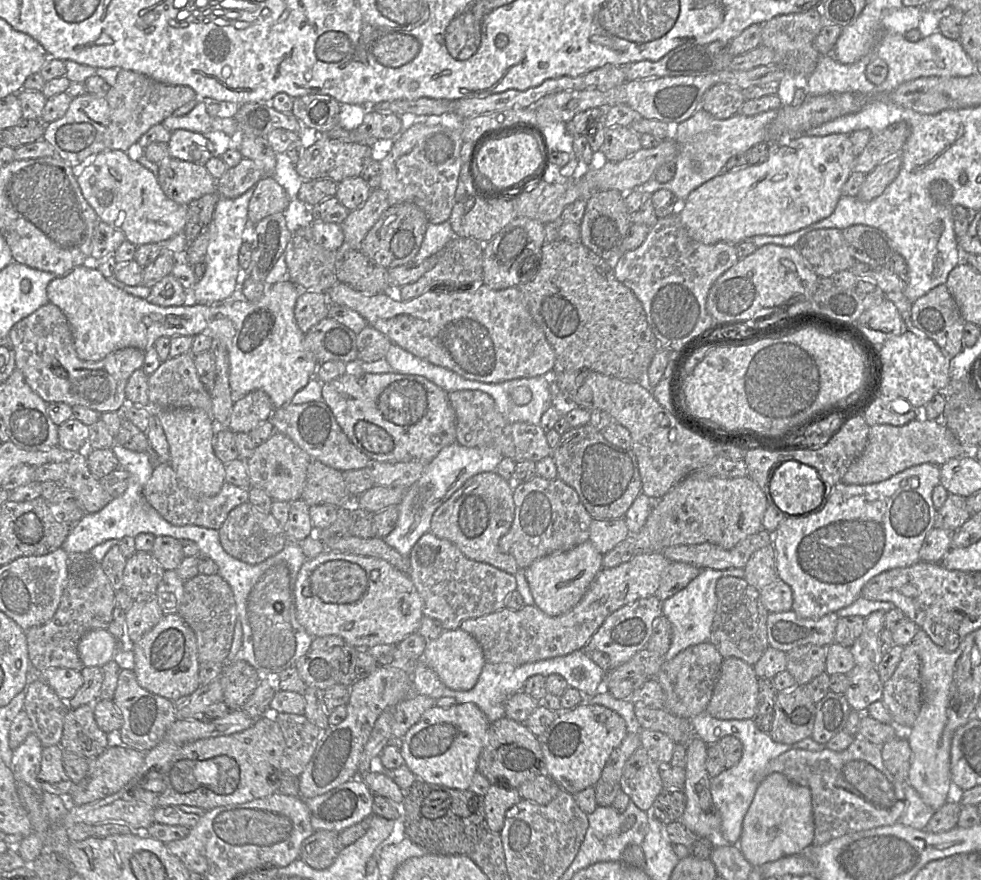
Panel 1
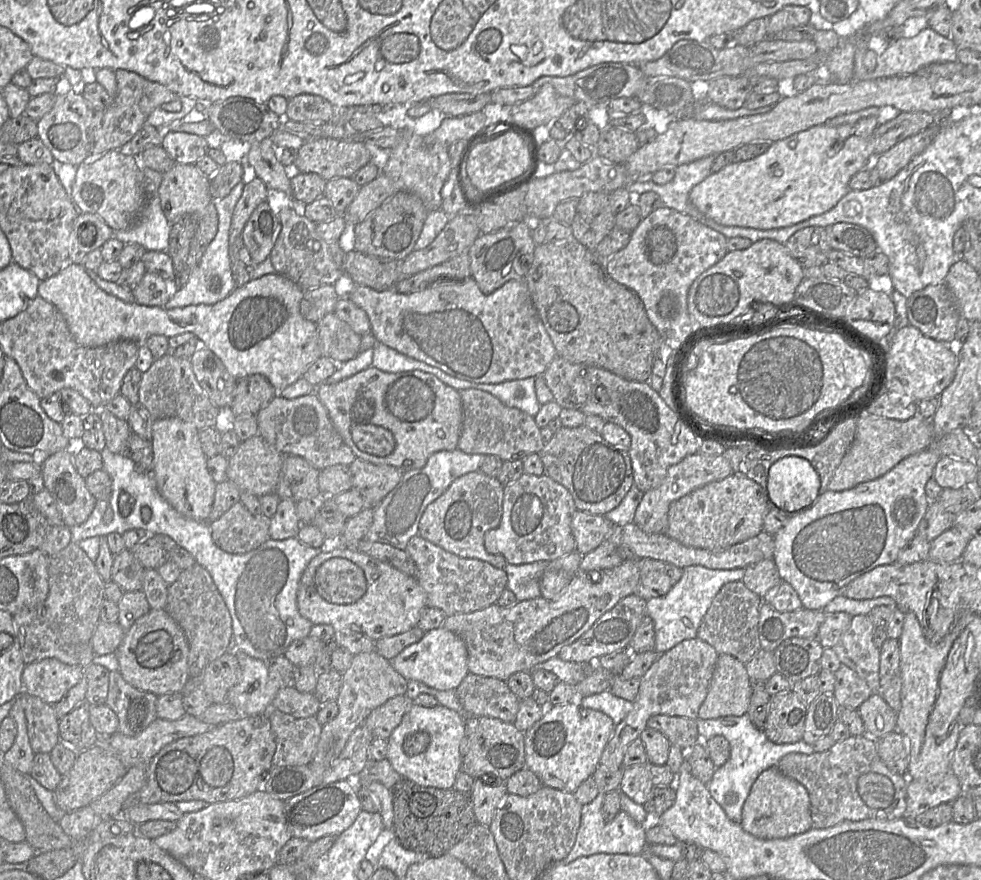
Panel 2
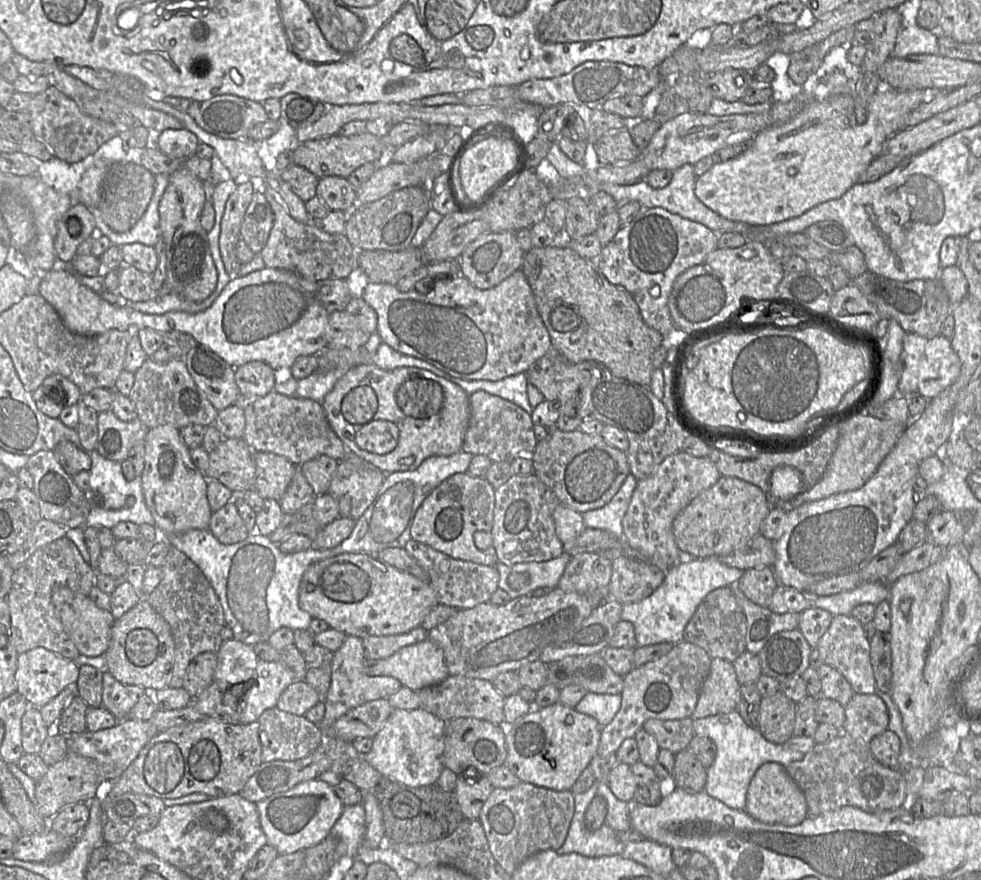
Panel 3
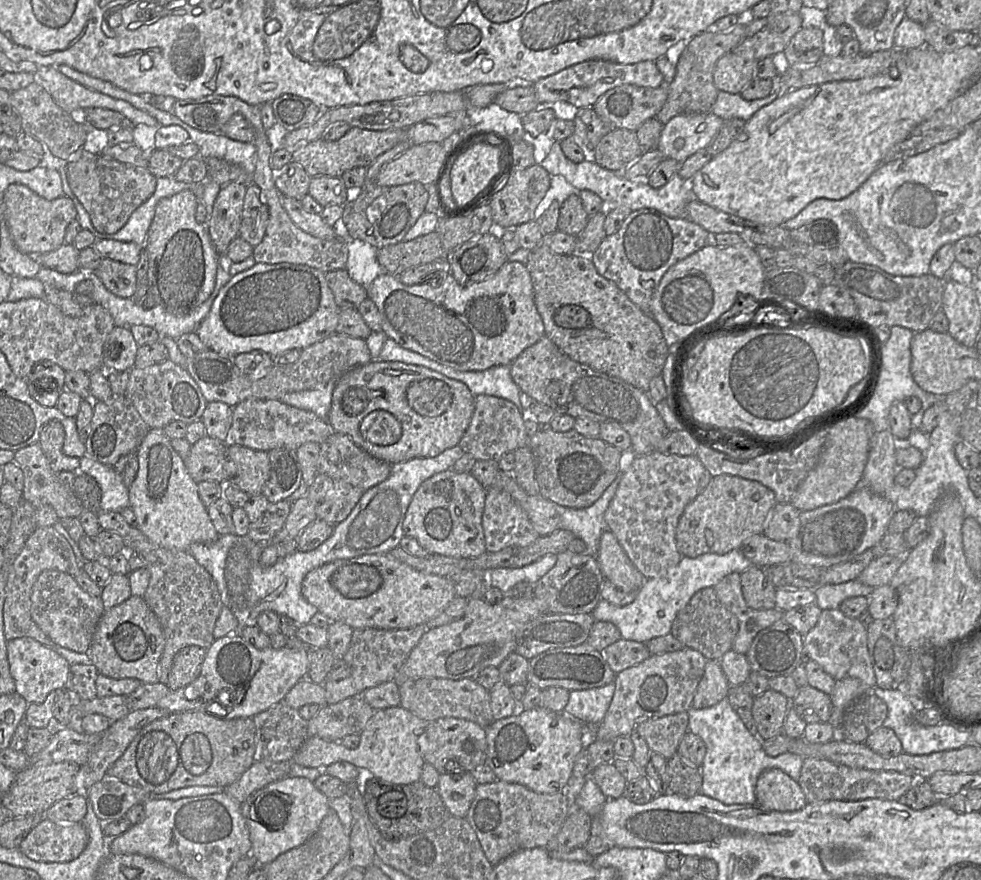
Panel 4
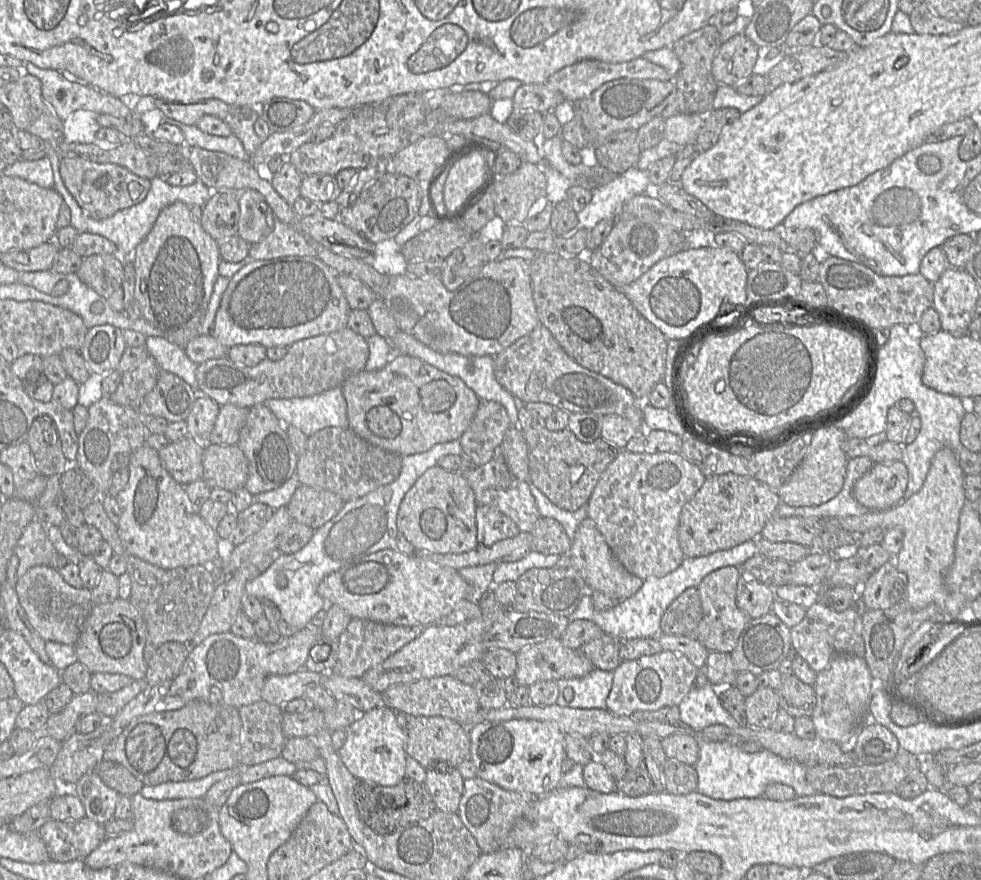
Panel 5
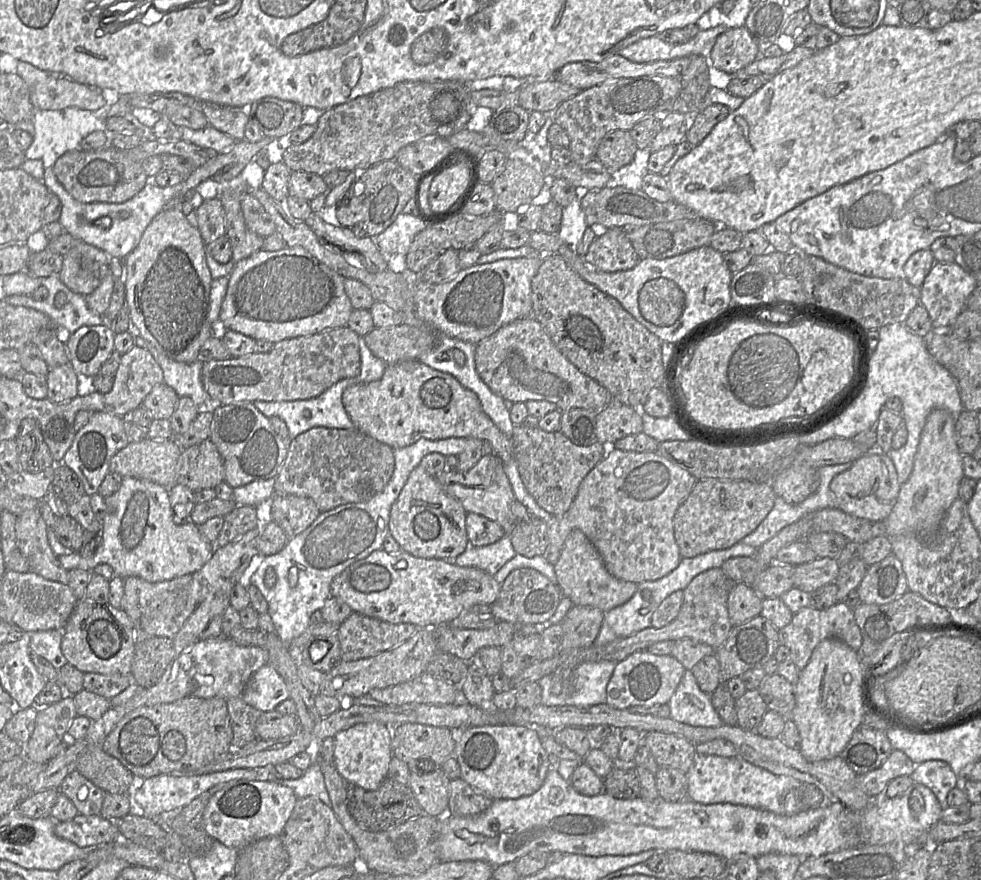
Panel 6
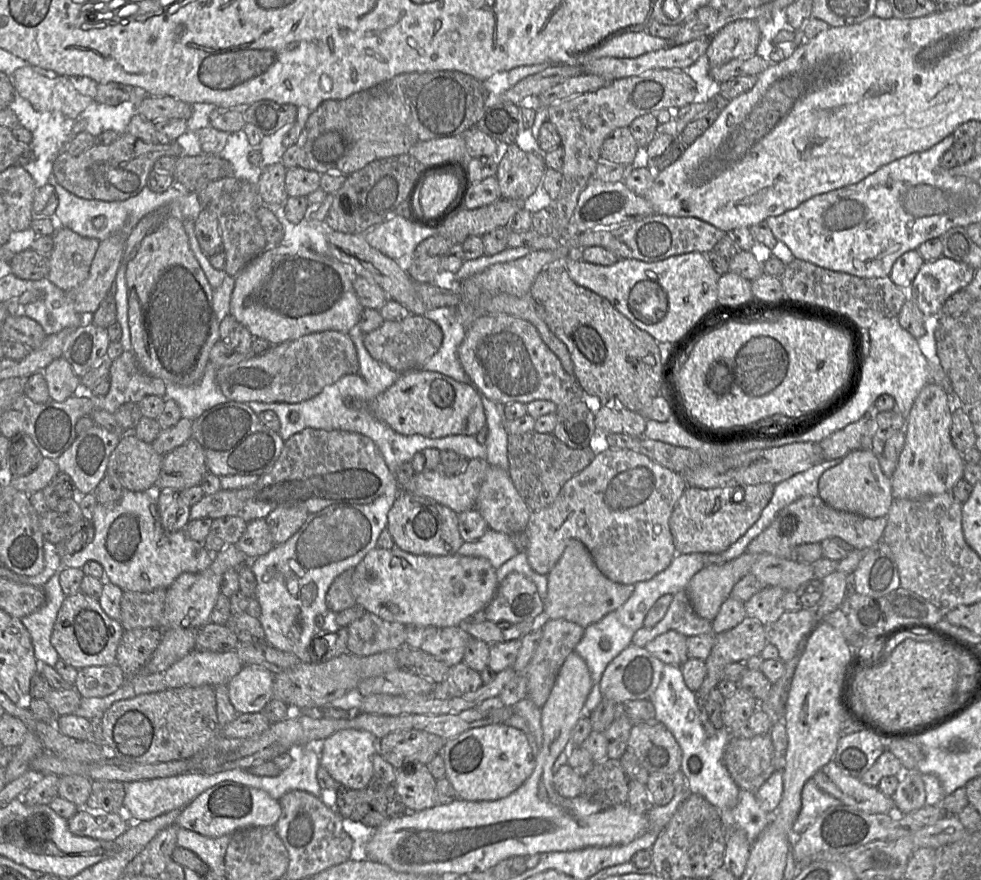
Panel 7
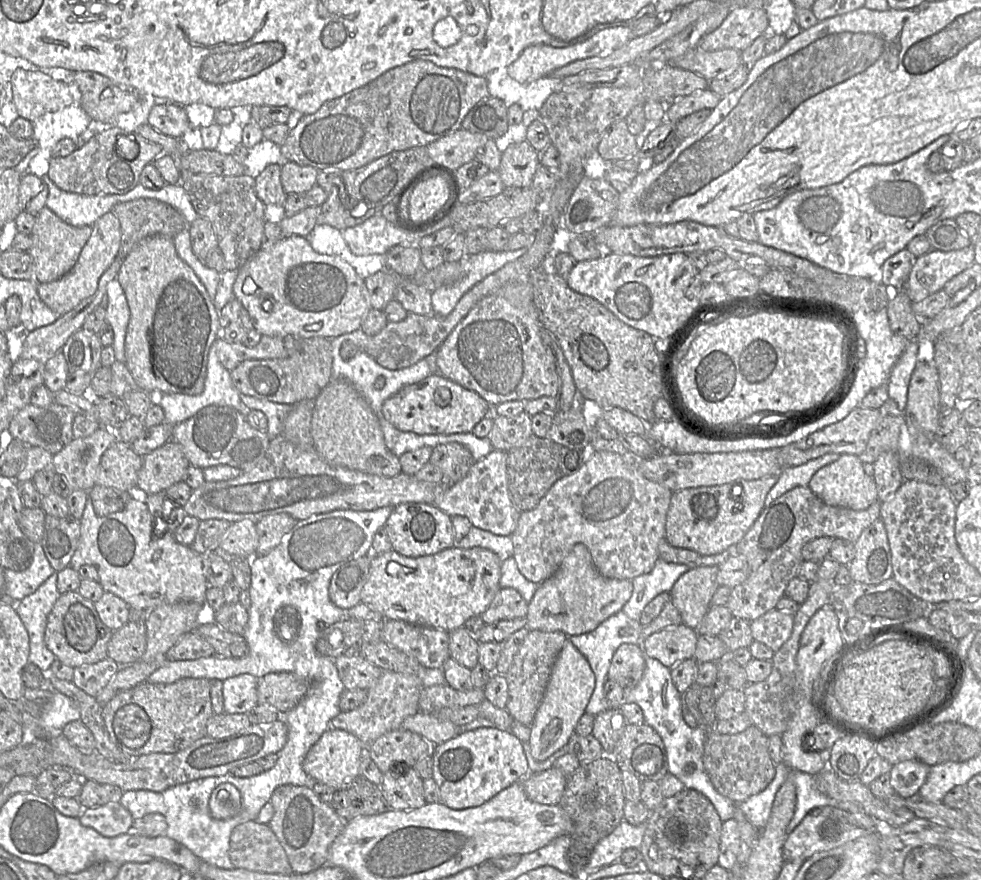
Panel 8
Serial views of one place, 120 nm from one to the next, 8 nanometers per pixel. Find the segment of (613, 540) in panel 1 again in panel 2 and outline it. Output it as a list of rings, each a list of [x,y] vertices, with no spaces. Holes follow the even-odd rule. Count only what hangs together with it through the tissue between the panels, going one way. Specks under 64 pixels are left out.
[[[576,510],[571,520],[576,551],[585,555],[596,549],[608,538],[614,526],[610,520],[602,515]]]

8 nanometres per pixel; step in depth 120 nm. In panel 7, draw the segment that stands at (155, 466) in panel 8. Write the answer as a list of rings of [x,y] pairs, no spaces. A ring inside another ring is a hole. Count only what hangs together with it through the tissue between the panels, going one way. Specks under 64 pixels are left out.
[[[191,437],[179,447],[163,455],[155,487],[159,490],[181,491],[198,486],[207,471],[204,450],[199,442]]]

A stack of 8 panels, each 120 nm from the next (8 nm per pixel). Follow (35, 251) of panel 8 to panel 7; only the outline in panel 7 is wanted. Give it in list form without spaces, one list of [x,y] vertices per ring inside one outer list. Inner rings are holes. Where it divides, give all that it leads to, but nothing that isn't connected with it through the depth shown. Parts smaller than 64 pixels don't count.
[[[57,226],[52,237],[53,248],[48,255],[50,269],[47,278],[63,291],[71,290],[87,279],[100,241],[83,237],[63,226]]]

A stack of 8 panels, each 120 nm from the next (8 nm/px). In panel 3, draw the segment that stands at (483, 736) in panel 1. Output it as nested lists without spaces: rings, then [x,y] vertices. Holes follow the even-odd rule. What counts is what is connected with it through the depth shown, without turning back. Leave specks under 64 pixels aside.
[[[421,708],[394,709],[382,729],[372,738],[373,746],[368,753],[359,754],[382,776],[393,778],[408,786],[434,785],[444,765],[446,721]]]

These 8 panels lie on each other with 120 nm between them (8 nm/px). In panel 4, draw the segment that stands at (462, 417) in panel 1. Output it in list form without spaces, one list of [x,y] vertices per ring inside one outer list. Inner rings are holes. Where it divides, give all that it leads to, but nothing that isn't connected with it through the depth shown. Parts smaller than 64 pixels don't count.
[[[476,395],[473,416],[458,445],[476,460],[494,461],[498,461],[508,452],[529,446],[529,436],[524,425],[524,411],[522,413],[514,403],[504,398]]]

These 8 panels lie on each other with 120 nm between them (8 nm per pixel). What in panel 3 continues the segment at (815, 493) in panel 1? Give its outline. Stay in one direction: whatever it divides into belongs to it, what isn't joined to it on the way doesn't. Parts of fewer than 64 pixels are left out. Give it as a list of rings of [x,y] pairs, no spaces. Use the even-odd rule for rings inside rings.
[[[792,466],[776,467],[771,474],[770,498],[772,507],[779,501],[794,498],[803,491],[803,479],[799,470]]]

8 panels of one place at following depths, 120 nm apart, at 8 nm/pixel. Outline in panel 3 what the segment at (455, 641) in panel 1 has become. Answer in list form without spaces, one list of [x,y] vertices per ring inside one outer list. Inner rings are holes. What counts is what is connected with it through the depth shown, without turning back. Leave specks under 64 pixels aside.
[[[430,639],[401,648],[388,658],[368,661],[370,676],[391,676],[417,691],[450,676],[442,649]]]

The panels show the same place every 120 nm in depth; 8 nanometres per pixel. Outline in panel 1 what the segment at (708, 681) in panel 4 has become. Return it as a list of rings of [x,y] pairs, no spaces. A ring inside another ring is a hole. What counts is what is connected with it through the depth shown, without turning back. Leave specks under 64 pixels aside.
[[[736,657],[724,658],[705,711],[722,720],[753,719],[758,704],[758,679],[752,665]]]

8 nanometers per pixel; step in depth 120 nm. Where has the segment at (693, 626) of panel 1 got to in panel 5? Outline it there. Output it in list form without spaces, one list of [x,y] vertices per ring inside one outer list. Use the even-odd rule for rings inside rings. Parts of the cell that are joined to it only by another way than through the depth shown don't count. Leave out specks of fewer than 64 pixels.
[[[748,540],[728,550],[716,551],[701,557],[685,557],[680,566],[664,577],[649,576],[643,580],[641,588],[631,597],[621,601],[609,610],[597,610],[591,594],[586,595],[569,620],[591,620],[604,632],[620,640],[635,638],[654,638],[662,634],[661,618],[669,605],[685,590],[697,588],[704,577],[713,571],[727,566],[740,567],[745,561],[757,554],[755,540]]]

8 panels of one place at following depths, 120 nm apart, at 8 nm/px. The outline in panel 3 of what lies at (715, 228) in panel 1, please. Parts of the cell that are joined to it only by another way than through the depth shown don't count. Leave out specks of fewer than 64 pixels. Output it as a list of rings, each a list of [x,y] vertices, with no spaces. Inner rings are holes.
[[[885,86],[881,90],[877,90],[871,98],[871,101],[868,104],[867,118],[863,123],[857,122],[854,99],[848,94],[836,94],[829,96],[828,98],[814,99],[790,121],[757,133],[750,142],[749,147],[743,153],[733,159],[714,164],[708,171],[699,176],[695,184],[695,195],[704,205],[721,215],[723,218],[735,222],[744,222],[748,225],[772,225],[774,223],[799,217],[818,204],[842,197],[854,184],[856,184],[860,175],[868,168],[871,162],[881,154],[885,142],[892,135],[903,130],[903,118],[922,102],[926,101],[932,94],[932,91],[934,90],[896,90]]]

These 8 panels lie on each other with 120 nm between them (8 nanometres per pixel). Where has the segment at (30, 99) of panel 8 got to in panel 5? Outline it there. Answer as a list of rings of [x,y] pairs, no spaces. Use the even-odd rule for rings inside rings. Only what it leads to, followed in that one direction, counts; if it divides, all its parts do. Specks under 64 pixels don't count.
[[[24,63],[23,72],[37,77],[42,84],[42,97],[51,104],[57,116],[64,120],[76,110],[128,118],[134,115],[118,97],[102,94],[90,87],[68,81],[58,71]]]

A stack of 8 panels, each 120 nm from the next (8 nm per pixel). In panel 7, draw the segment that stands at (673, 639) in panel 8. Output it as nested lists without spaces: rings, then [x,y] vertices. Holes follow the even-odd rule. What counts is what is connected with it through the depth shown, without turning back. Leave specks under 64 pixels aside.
[[[674,630],[655,637],[644,648],[666,665],[681,666],[688,659],[687,637]]]

